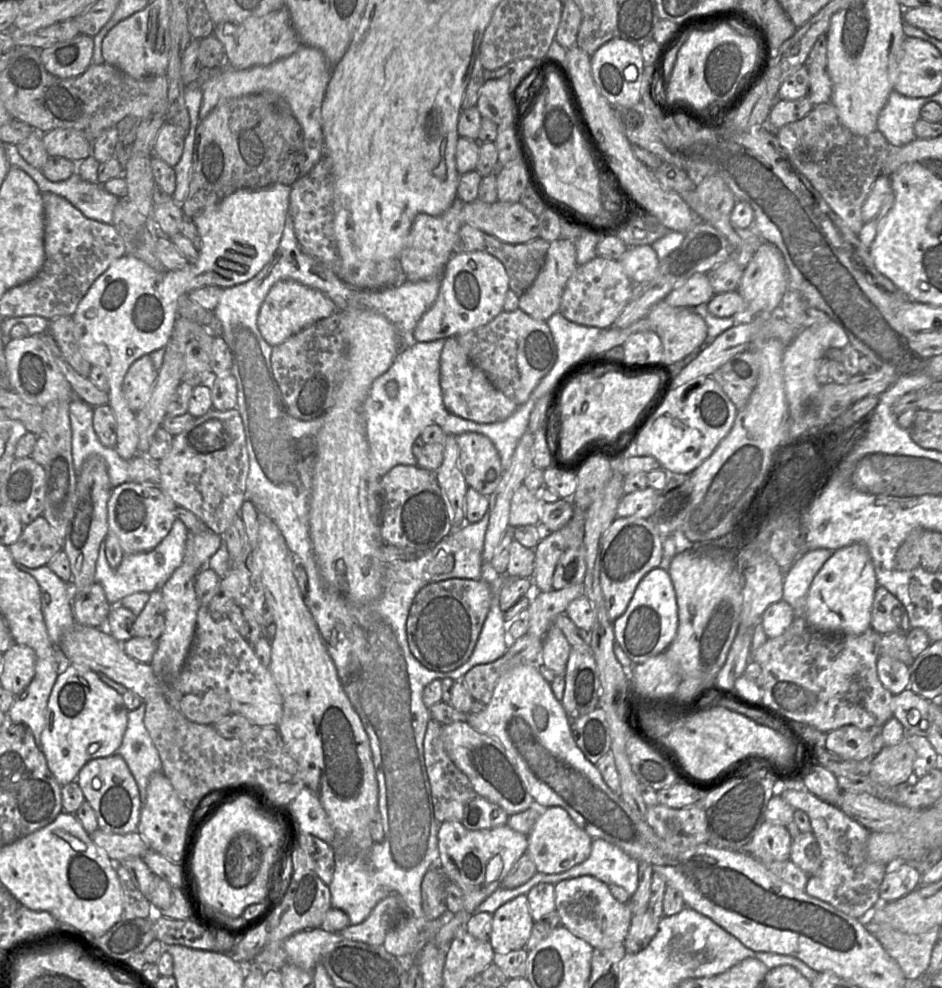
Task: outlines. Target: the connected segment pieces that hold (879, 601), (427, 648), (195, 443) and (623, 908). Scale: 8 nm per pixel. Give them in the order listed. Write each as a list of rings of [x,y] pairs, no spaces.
[[[882,586],[875,589],[870,627],[876,633],[907,633],[910,623],[907,612],[901,602]]]
[[[448,579],[424,586],[415,596],[406,622],[412,655],[427,669],[453,671],[470,658],[491,605],[491,588],[483,580]]]
[[[211,409],[205,415],[194,418],[178,435],[174,436],[170,451],[158,463],[159,487],[168,494],[177,506],[192,512],[210,531],[222,535],[239,515],[246,500],[246,479],[249,472],[249,457],[243,421],[238,409],[218,411]]]
[[[583,875],[562,880],[554,885],[555,907],[560,923],[575,936],[585,940],[594,949],[612,948],[624,944],[632,919],[628,903],[619,902],[606,883]]]

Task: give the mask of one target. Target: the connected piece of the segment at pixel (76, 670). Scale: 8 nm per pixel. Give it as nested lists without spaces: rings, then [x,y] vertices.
[[[71,664],[57,677],[45,711],[41,751],[61,786],[73,782],[89,761],[117,753],[128,723],[122,695],[103,683],[98,673]]]

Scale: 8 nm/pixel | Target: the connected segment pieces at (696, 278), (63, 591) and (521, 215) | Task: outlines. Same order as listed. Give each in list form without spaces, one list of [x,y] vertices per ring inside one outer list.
[[[696,273],[671,290],[663,301],[673,307],[695,308],[705,305],[715,295],[706,273]]]
[[[15,563],[17,568],[31,575],[38,583],[41,592],[41,610],[48,636],[58,645],[63,633],[73,628],[76,621],[72,614],[72,587],[59,578],[48,565],[28,568]]]
[[[476,199],[464,203],[463,224],[513,245],[528,243],[539,237],[537,216],[519,202],[496,201],[489,204]]]

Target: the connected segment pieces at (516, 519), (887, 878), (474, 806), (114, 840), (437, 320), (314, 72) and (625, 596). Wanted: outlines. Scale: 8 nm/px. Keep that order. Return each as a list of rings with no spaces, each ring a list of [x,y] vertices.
[[[521,485],[514,493],[509,509],[509,527],[539,525],[539,498]]]
[[[896,863],[886,867],[879,887],[879,900],[889,903],[914,891],[920,885],[921,872],[914,863]]]
[[[476,795],[466,806],[461,824],[468,830],[491,829],[506,825],[508,818],[504,809]]]
[[[97,829],[89,834],[92,841],[114,863],[121,863],[129,857],[144,857],[149,846],[138,832],[128,834],[107,833]]]
[[[481,251],[453,254],[441,276],[441,285],[433,306],[418,321],[414,342],[430,342],[463,335],[485,326],[503,311],[509,278],[503,264]]]
[[[302,45],[293,54],[269,65],[237,70],[225,62],[218,68],[220,68],[218,73],[204,82],[201,87],[203,99],[199,112],[200,122],[229,99],[261,92],[275,93],[285,99],[289,112],[293,114],[303,129],[306,162],[317,163],[325,155],[322,104],[331,76],[331,67],[319,49]]]
[[[616,517],[601,538],[598,552],[599,582],[610,622],[613,623],[625,612],[640,580],[660,566],[662,539],[650,520],[635,517]]]

